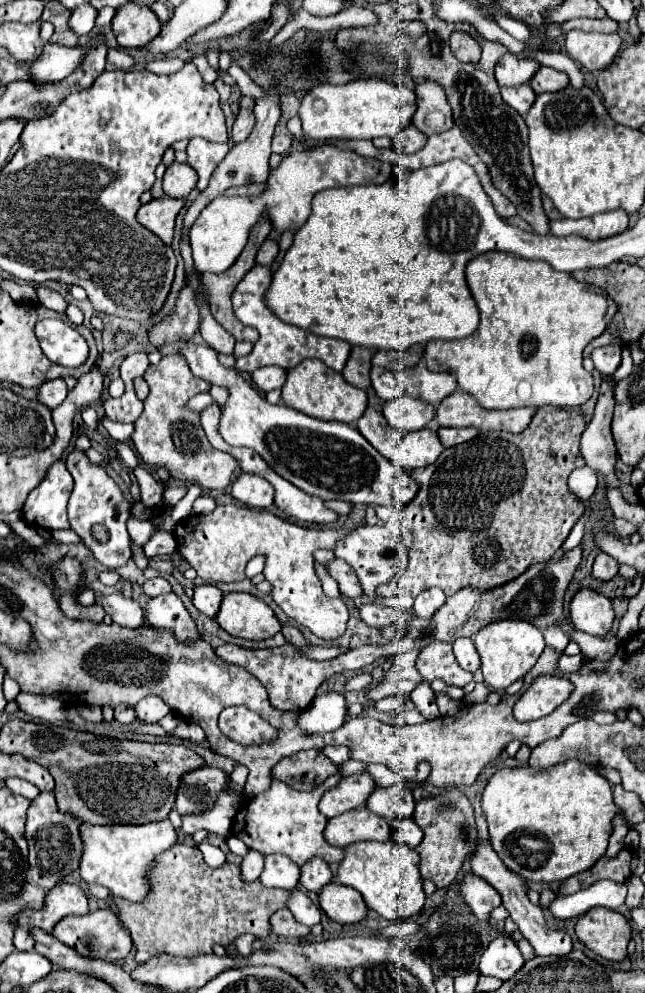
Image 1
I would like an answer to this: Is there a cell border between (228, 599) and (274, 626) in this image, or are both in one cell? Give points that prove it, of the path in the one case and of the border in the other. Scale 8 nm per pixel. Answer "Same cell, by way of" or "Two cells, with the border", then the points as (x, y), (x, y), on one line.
Same cell, by way of (244, 599)

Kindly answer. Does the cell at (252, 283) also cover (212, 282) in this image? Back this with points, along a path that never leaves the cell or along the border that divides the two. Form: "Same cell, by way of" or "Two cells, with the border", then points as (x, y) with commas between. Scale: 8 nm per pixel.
Two cells, with the border (254, 343), (258, 340), (257, 330), (243, 324), (235, 316), (231, 298), (238, 283), (256, 265)

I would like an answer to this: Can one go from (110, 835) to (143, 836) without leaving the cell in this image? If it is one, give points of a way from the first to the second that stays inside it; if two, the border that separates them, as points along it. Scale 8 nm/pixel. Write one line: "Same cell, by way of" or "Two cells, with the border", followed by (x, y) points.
Same cell, by way of (126, 832)

